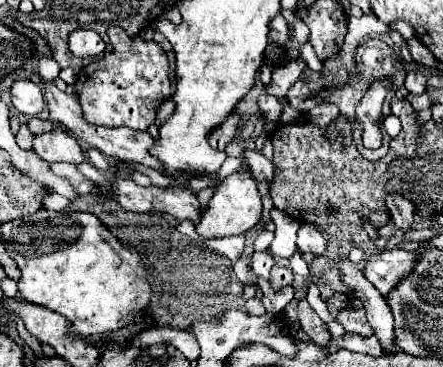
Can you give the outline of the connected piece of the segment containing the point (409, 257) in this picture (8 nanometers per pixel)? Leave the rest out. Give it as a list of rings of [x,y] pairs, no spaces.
[[[392,248],[372,254],[364,264],[364,276],[380,290],[382,296],[386,296],[402,276],[408,276],[418,260],[418,254]]]

